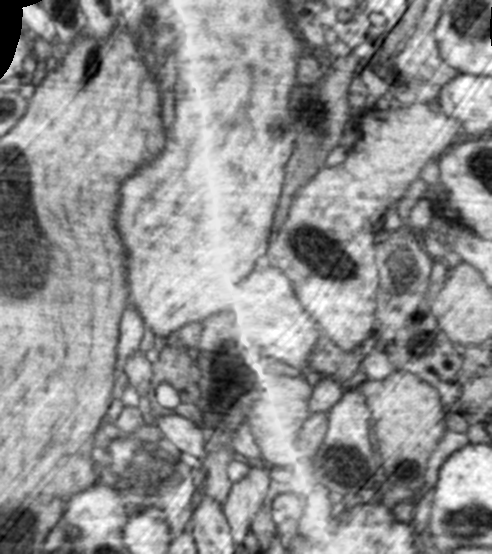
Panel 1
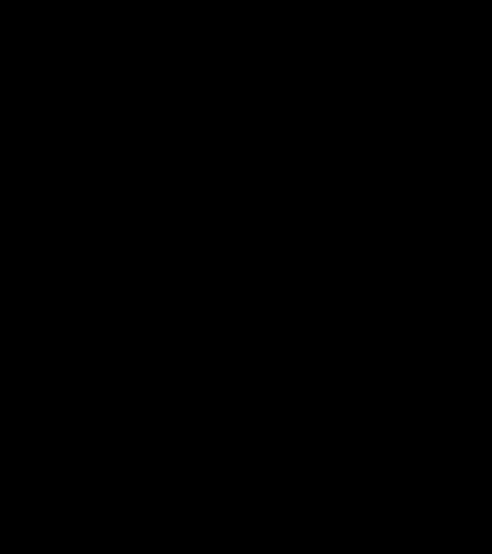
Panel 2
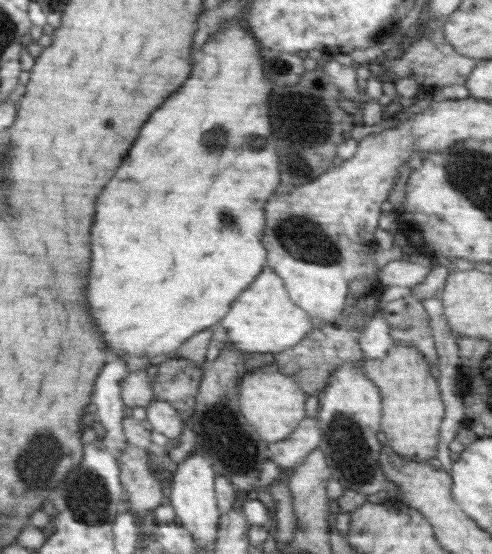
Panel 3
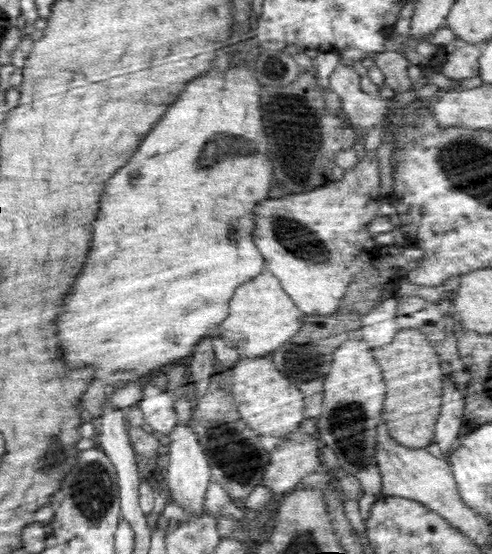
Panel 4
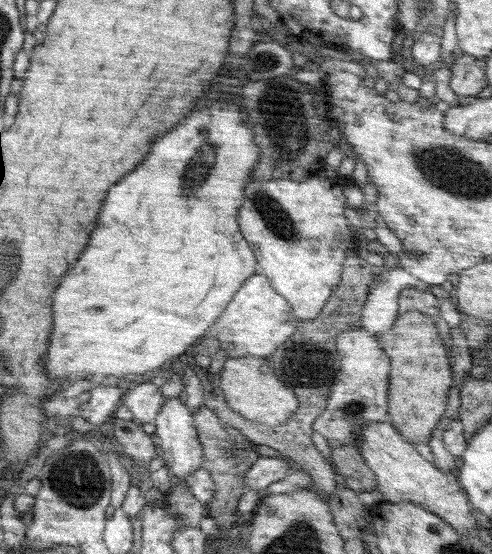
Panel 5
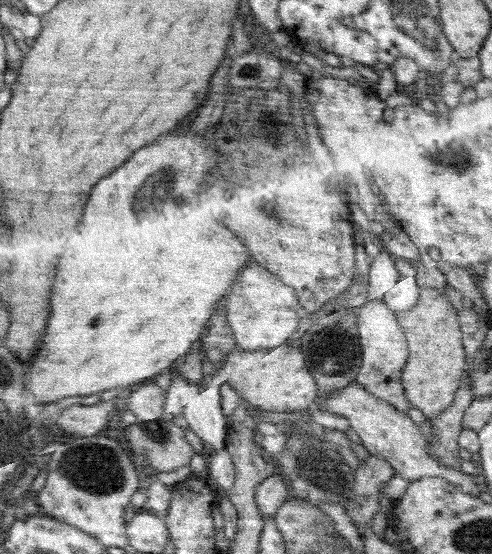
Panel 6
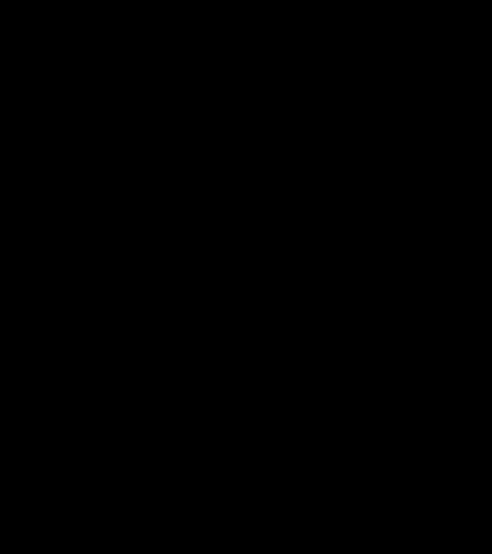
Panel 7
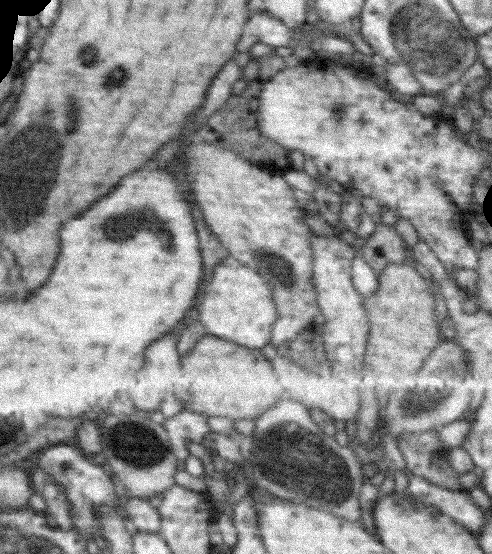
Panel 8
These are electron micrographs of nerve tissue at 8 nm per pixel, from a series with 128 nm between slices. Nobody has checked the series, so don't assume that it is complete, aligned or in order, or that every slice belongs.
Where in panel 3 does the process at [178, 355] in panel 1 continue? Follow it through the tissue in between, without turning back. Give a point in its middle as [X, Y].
[178, 381]

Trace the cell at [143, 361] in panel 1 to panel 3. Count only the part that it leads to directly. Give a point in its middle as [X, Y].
[137, 390]

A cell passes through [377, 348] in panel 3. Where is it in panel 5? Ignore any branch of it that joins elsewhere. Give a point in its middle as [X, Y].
[380, 311]

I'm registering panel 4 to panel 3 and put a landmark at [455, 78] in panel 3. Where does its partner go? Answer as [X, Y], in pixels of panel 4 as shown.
[457, 69]

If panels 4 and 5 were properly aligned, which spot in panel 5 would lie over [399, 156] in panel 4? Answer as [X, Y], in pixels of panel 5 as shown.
[389, 159]

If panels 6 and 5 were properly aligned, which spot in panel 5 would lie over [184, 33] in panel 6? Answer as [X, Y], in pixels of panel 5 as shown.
[194, 24]

